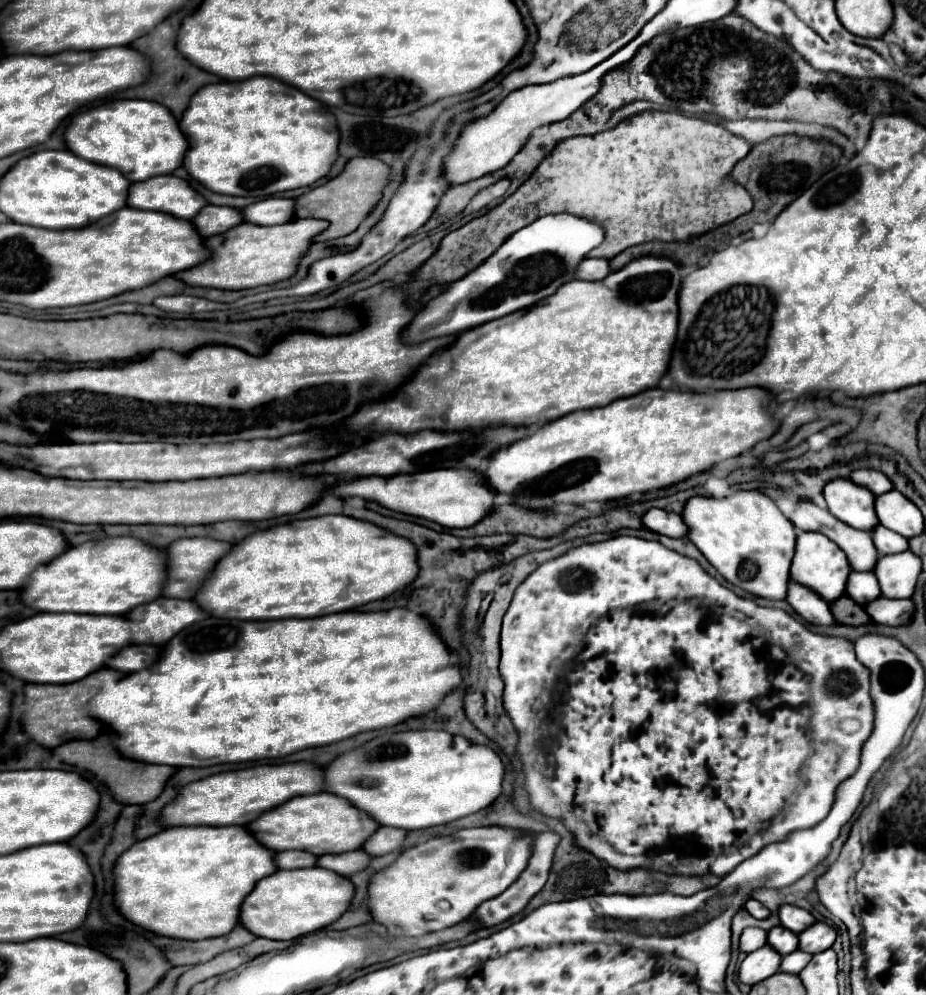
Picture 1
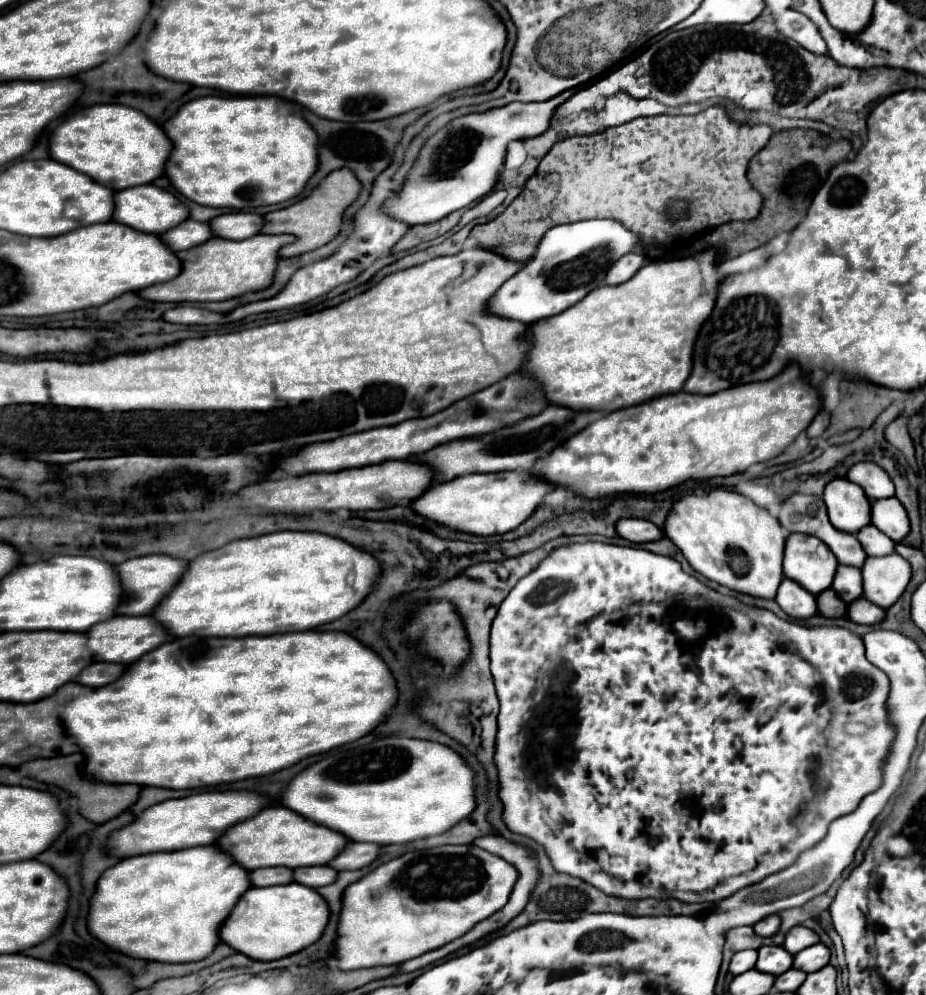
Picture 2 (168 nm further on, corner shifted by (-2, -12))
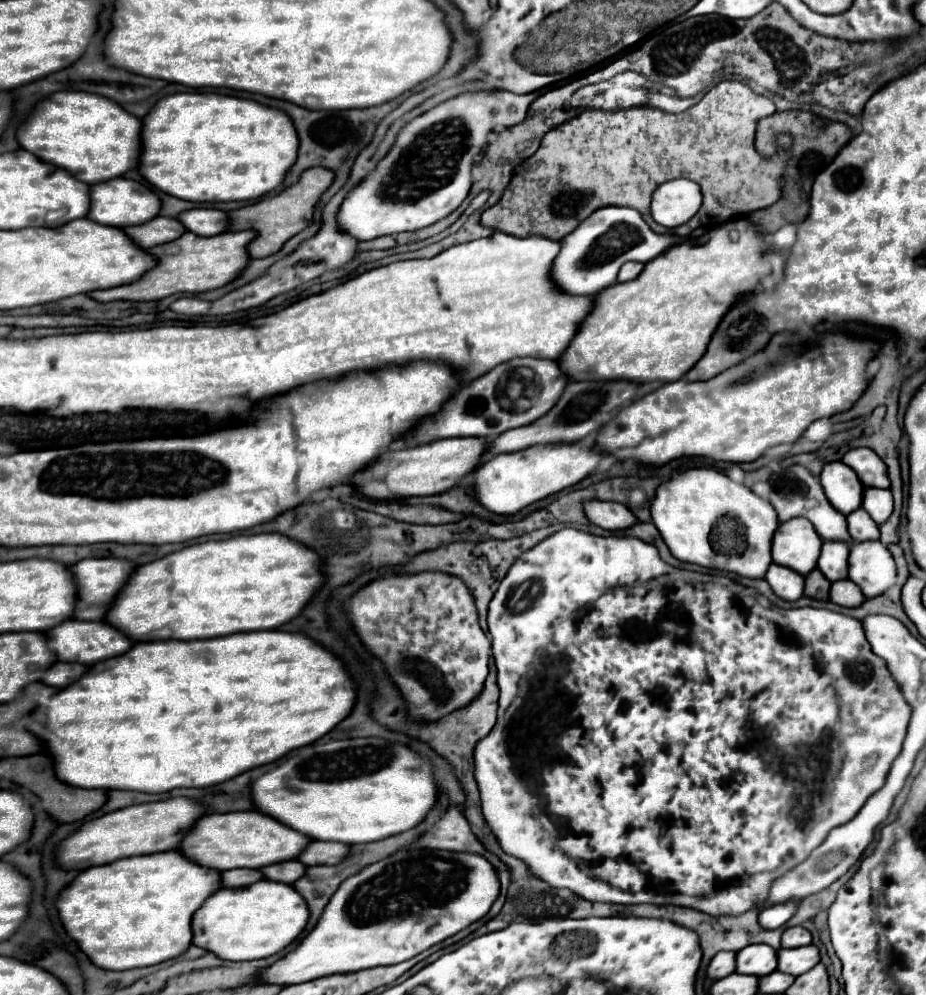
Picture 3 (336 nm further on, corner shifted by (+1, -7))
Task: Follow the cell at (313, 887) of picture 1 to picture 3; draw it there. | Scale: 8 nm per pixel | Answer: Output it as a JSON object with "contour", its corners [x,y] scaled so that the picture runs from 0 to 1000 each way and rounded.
{"contour":[[[280,884],[273,890],[265,890],[265,892],[256,892],[256,894],[237,892],[208,919],[208,927],[206,927],[208,949],[219,955],[230,957],[239,965],[249,965],[249,967],[288,963],[288,961],[295,961],[295,959],[303,957],[306,953],[310,953],[327,937],[329,927],[334,923],[332,917],[334,915],[329,915],[329,907],[325,907],[325,901],[312,888]]]}

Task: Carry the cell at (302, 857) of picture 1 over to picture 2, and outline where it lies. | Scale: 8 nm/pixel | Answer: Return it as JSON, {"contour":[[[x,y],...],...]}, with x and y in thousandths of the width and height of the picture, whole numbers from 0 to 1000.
{"contour":[[[287,871],[276,873],[270,877],[270,885],[276,891],[292,891],[292,889],[309,889],[317,885],[317,873],[311,871]]]}

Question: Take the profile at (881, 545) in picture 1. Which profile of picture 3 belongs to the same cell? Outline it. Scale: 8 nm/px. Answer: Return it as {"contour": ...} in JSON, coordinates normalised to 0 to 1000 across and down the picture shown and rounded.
{"contour":[[[925,511],[923,515],[919,515],[915,519],[915,527],[917,527],[917,539],[923,545],[949,541],[949,529],[943,525],[943,521],[932,511]]]}

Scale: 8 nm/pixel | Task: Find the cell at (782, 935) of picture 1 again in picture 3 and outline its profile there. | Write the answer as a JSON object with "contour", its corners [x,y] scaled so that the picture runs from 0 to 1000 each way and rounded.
{"contour":[[[826,949],[805,951],[802,955],[796,957],[794,967],[796,967],[796,973],[794,973],[796,979],[811,979],[811,981],[820,981],[820,983],[837,977],[837,973],[839,973],[837,955]]]}

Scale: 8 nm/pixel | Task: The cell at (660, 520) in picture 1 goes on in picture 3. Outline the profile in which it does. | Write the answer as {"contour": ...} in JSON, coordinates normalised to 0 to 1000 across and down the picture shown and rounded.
{"contour":[[[632,503],[630,515],[636,525],[651,533],[673,533],[688,525],[681,513],[668,505],[649,505],[649,503]]]}

